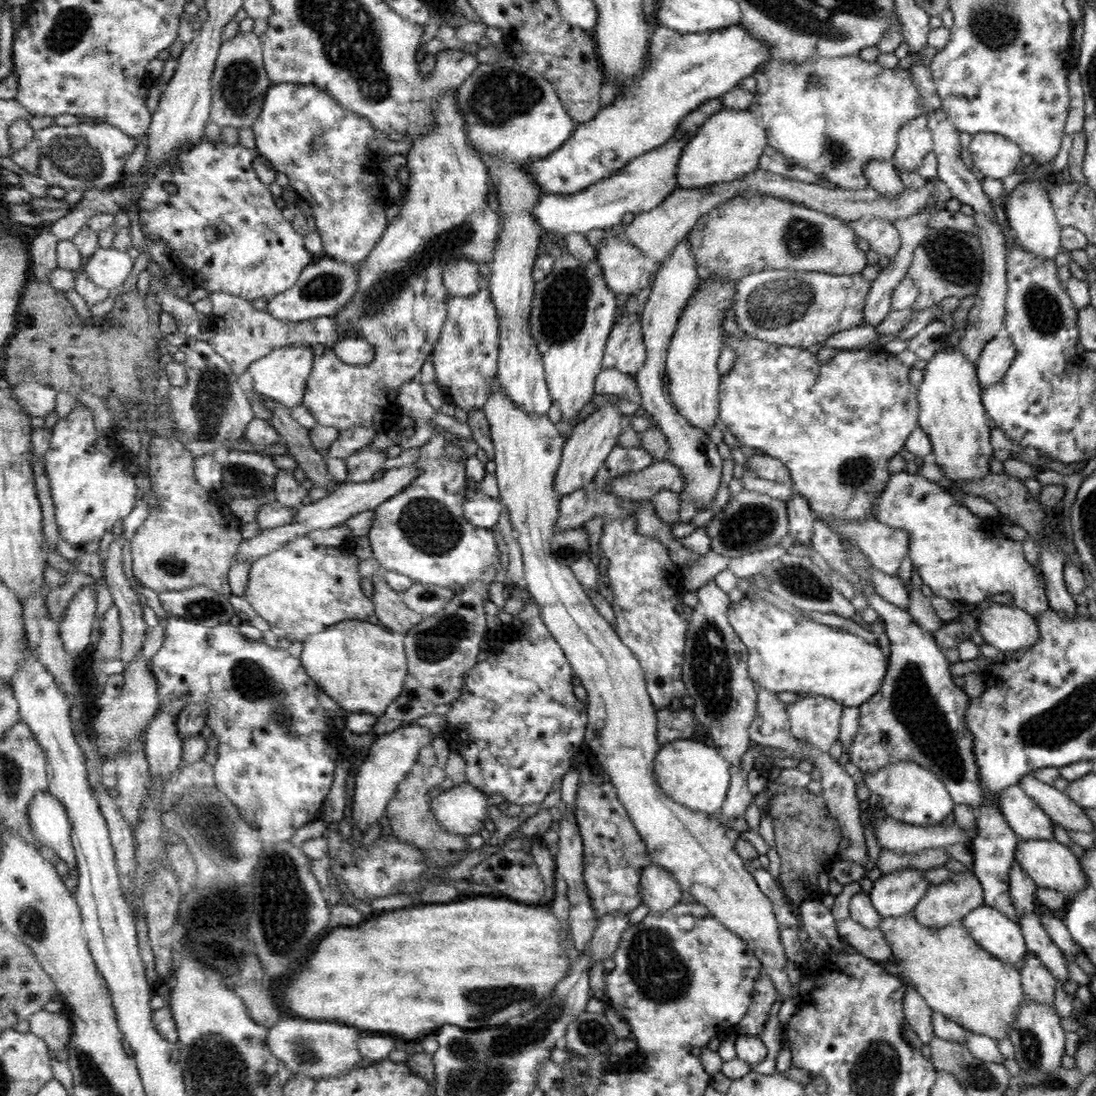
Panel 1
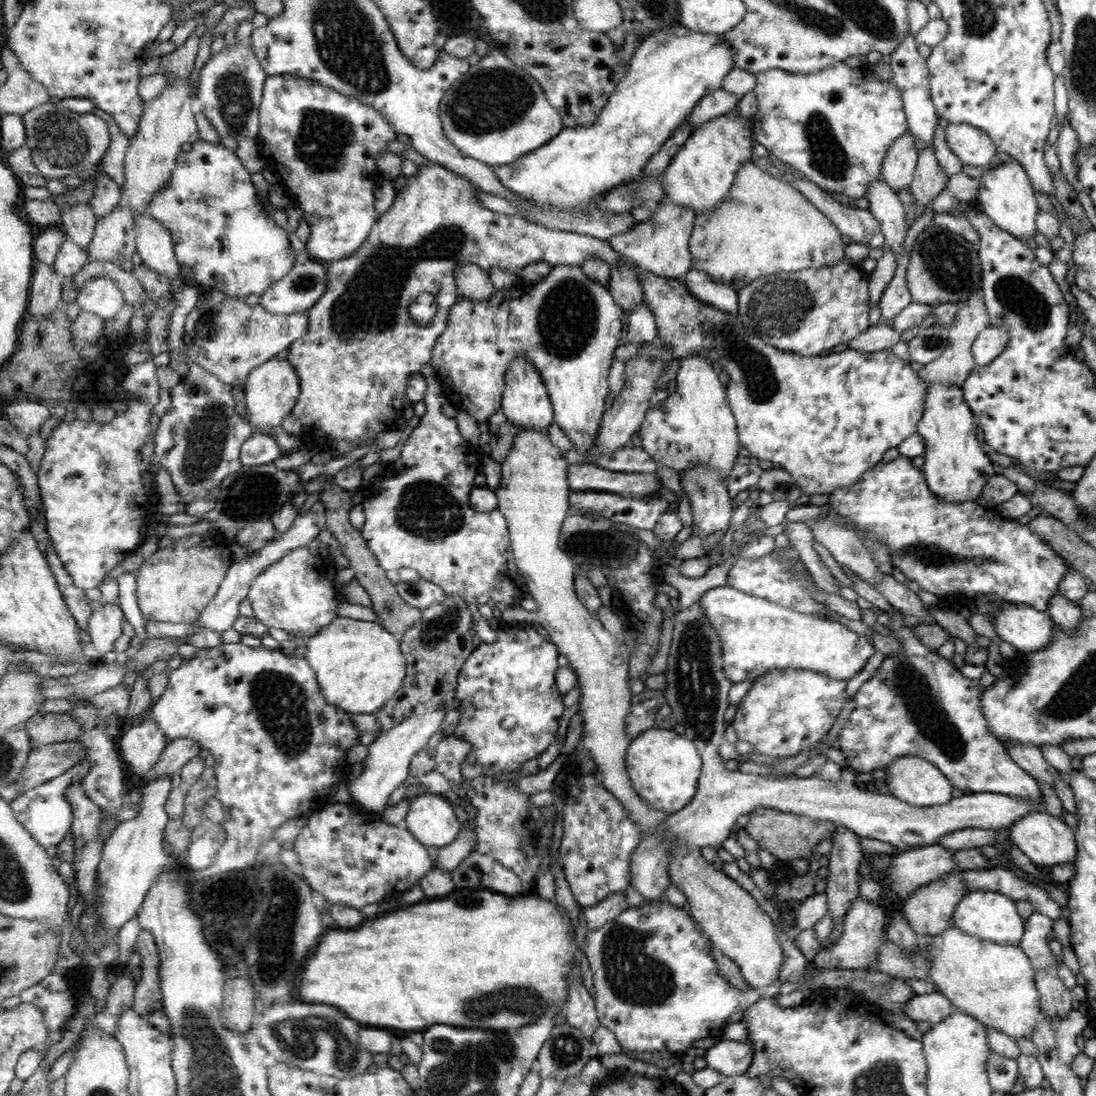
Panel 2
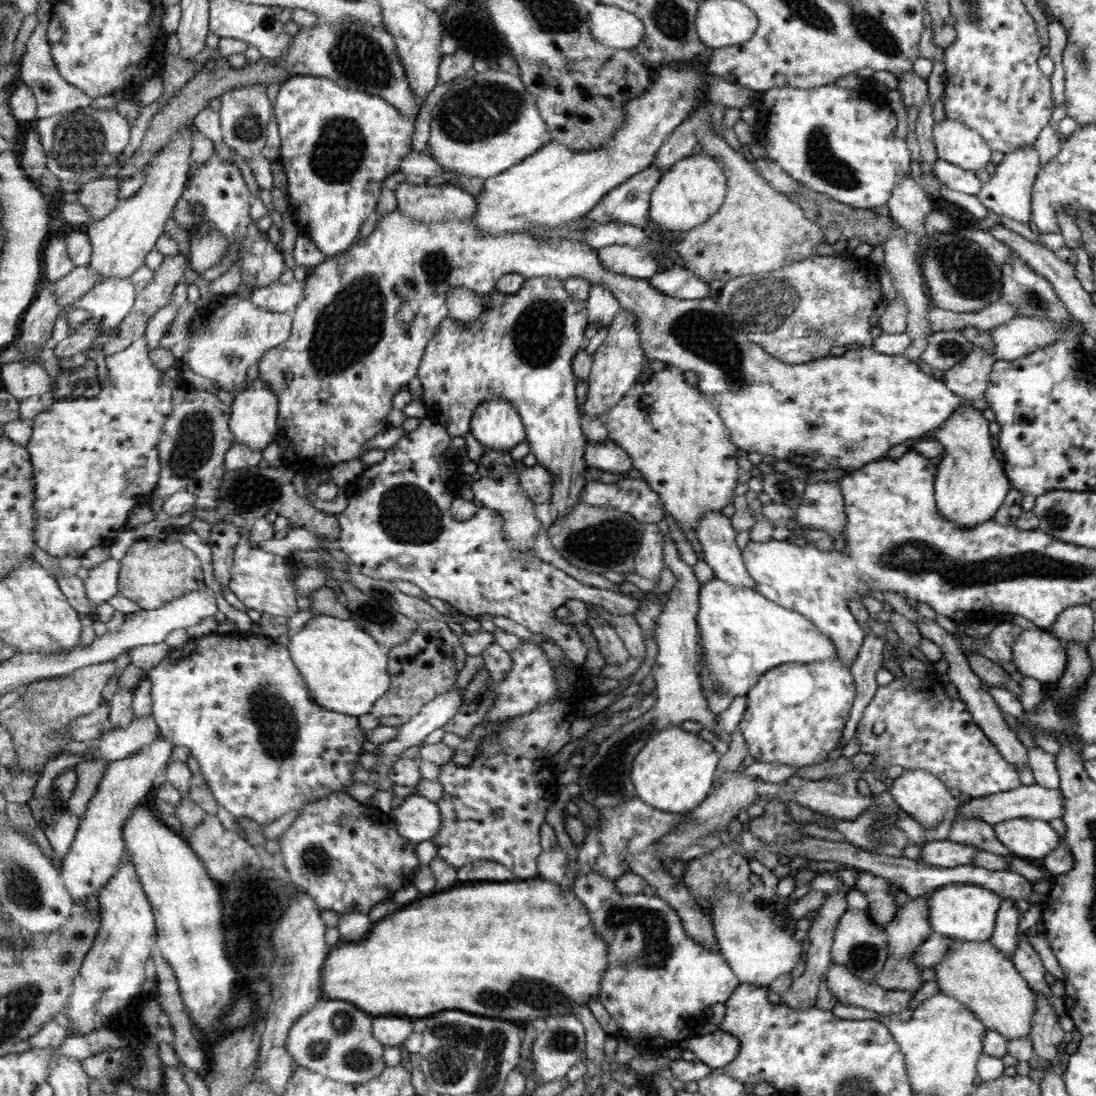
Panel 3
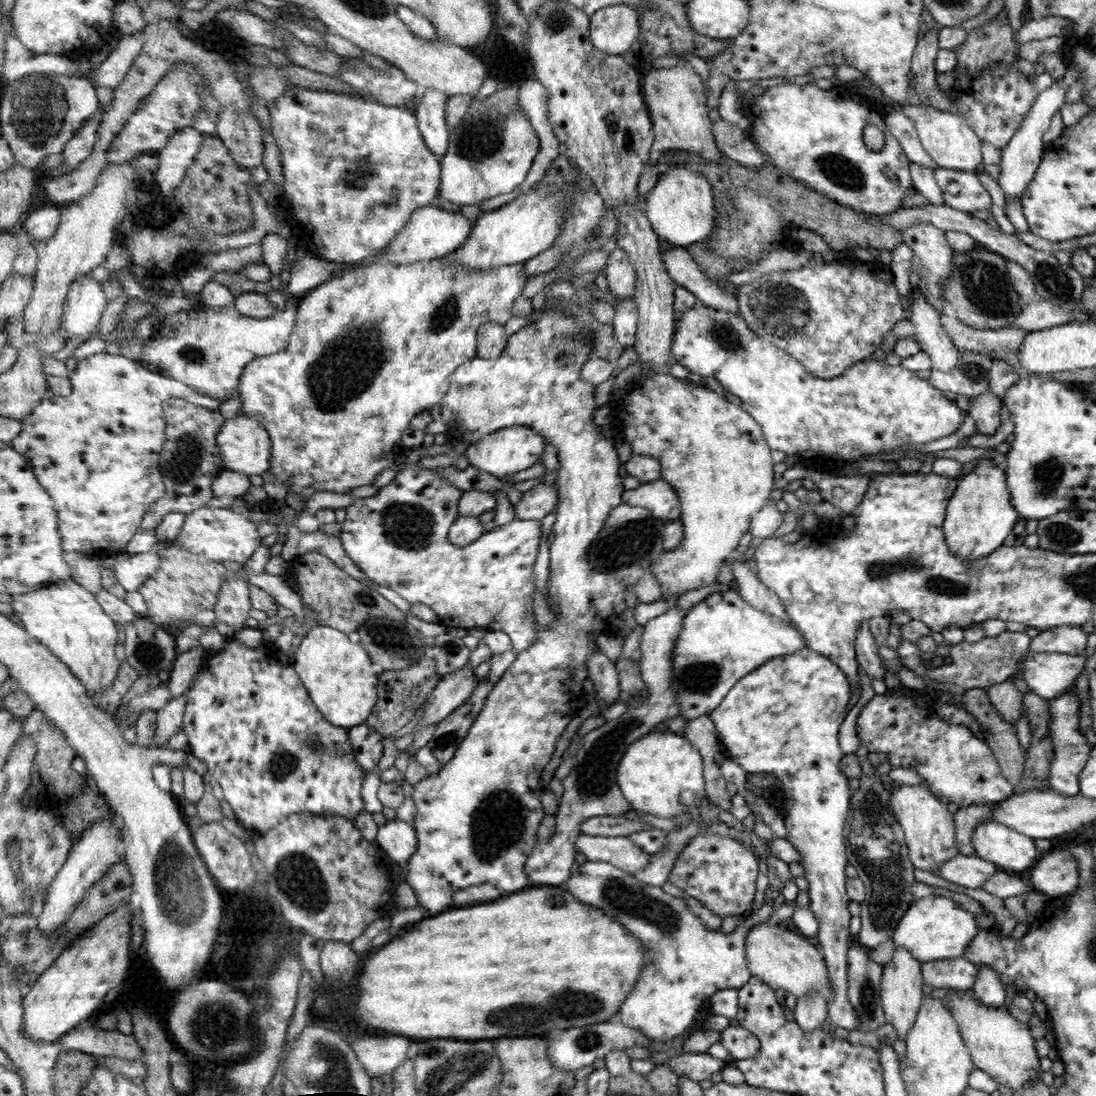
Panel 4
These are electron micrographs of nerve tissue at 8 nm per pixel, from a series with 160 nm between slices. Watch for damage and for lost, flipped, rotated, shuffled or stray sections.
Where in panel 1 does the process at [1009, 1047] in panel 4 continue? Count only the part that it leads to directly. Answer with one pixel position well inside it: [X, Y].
[953, 976]

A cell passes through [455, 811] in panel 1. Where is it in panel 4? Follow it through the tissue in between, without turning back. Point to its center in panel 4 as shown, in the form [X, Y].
[400, 840]

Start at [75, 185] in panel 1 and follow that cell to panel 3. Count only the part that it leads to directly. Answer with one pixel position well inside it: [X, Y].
[80, 145]

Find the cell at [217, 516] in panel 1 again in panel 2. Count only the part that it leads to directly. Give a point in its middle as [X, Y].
[177, 583]

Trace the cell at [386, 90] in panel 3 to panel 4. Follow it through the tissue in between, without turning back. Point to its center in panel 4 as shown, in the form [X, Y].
[383, 82]

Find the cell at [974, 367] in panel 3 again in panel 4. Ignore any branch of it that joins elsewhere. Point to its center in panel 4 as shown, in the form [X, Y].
[984, 409]

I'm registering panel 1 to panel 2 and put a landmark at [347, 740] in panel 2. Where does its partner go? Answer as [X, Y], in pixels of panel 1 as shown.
[345, 738]

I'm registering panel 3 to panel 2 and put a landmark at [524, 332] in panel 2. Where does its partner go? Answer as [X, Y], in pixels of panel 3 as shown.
[504, 338]

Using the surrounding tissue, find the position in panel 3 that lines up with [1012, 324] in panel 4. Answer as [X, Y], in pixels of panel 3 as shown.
[1003, 306]

